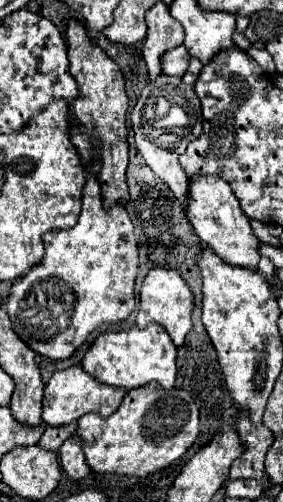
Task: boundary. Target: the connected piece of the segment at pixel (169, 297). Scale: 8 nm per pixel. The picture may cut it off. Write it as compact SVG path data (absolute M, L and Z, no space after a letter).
M153 268L141 286L139 292L139 312L137 312L137 328L145 328L147 324L161 324L171 336L173 344L179 348L191 330L191 312L193 312L193 294L185 280L175 270Z

